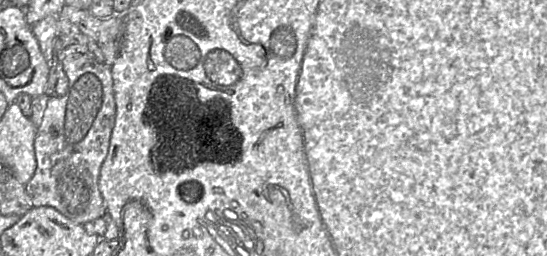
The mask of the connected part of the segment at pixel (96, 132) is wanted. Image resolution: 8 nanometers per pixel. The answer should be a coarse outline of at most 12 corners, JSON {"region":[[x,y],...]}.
{"region":[[62,50],[25,191],[83,225],[116,117],[111,66]]}

